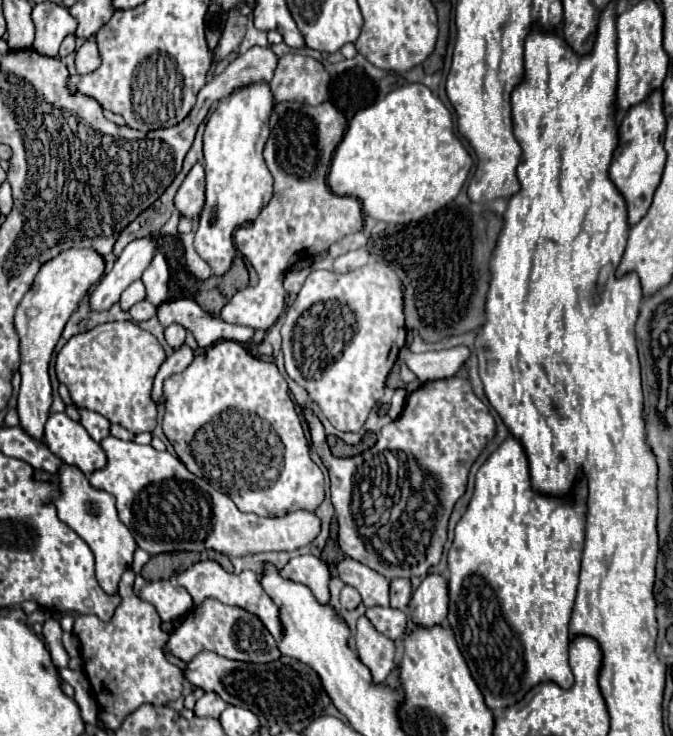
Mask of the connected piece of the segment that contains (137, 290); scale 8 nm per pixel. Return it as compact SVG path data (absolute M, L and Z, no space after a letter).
M136 280L136 282L132 282L132 284L124 290L124 294L122 294L122 298L120 298L120 306L122 306L124 310L128 310L128 308L134 306L136 302L144 300L144 296L146 296L144 284L142 284L142 280Z

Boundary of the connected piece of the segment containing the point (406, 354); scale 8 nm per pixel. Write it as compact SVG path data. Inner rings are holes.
M454 346L440 352L424 352L412 354L408 348L402 348L400 360L418 376L418 380L440 380L454 376L460 366L470 358L470 350L466 346Z

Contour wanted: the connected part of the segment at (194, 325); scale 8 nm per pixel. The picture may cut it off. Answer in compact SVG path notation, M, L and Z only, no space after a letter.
M176 298L166 300L156 308L158 322L166 328L174 322L182 324L186 330L190 330L198 342L198 346L208 348L218 340L234 340L234 342L248 342L254 334L248 326L228 324L216 316L210 316L202 310L202 306L192 298Z

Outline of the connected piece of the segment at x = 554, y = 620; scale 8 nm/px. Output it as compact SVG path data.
M508 436L476 472L472 500L456 524L454 542L448 552L448 622L490 710L504 710L512 706L540 682L556 682L560 688L572 688L574 684L574 676L568 666L568 622L576 600L580 556L584 546L584 498L584 482L576 486L570 498L536 494L530 486L526 454L520 442L512 436Z

